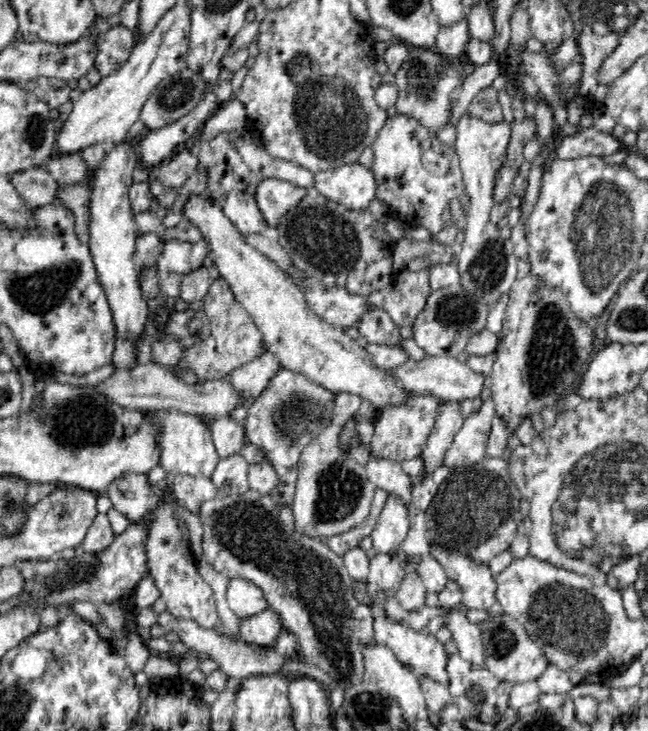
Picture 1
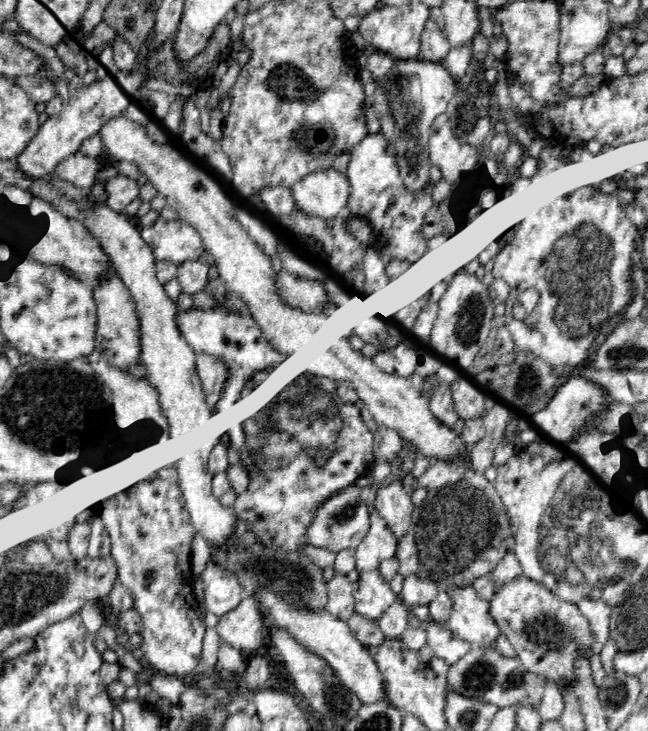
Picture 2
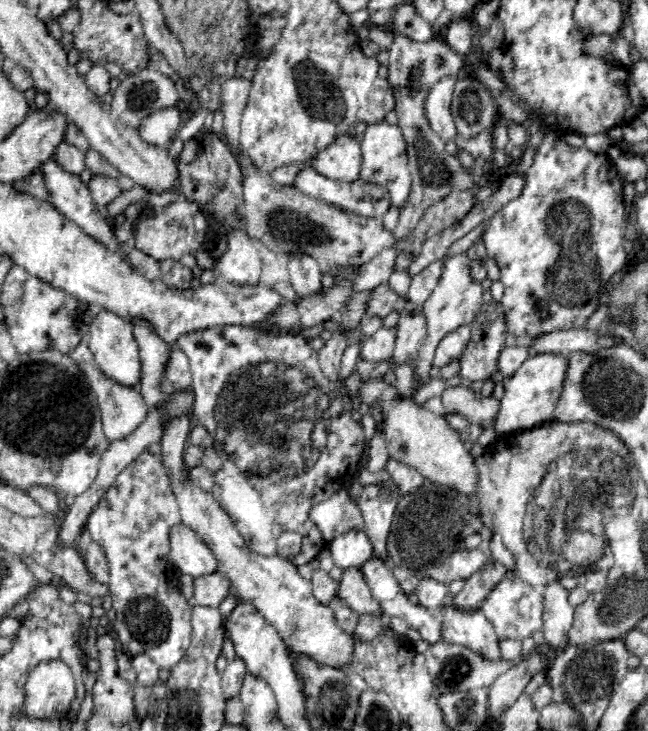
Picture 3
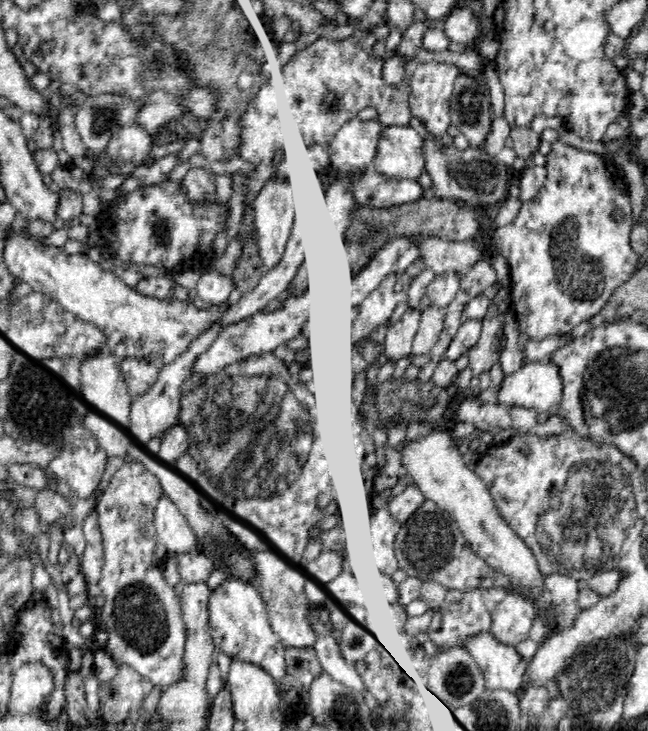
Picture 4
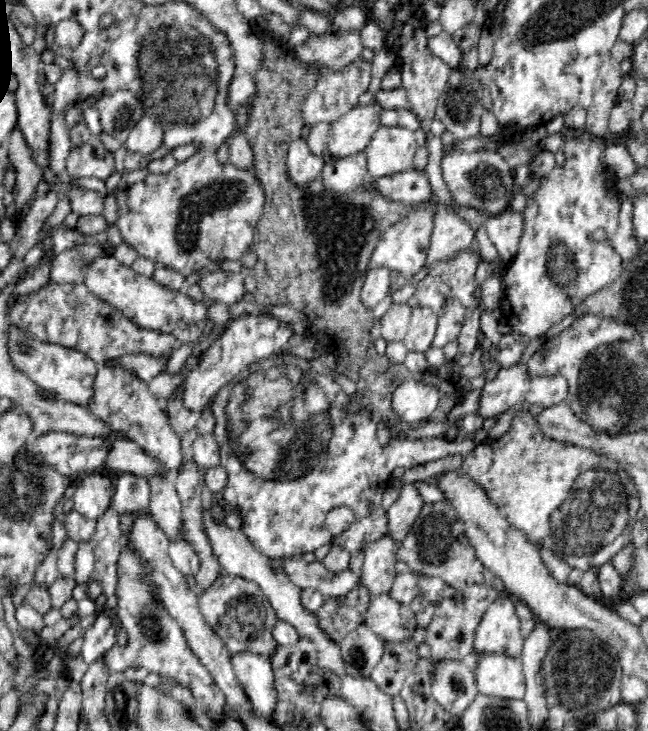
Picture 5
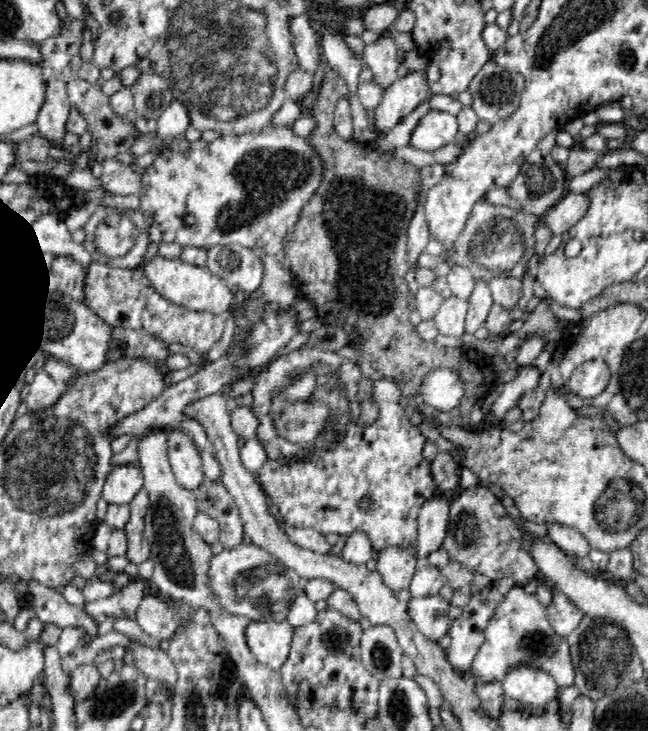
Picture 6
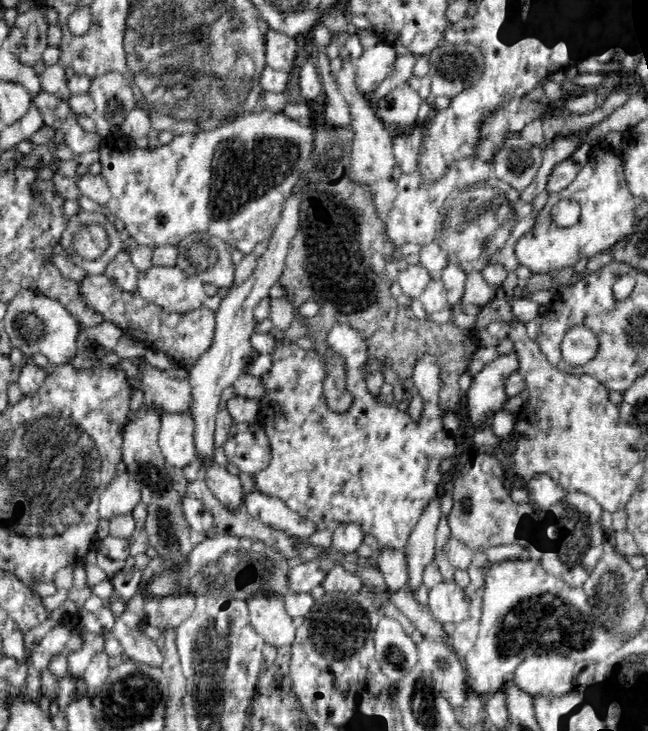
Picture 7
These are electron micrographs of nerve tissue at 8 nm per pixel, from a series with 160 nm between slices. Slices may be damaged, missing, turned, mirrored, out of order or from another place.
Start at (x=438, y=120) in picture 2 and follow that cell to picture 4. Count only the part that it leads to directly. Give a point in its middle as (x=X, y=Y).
(x=431, y=86)

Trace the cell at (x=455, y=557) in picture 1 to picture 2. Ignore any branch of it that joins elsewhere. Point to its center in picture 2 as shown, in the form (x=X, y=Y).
(x=470, y=619)

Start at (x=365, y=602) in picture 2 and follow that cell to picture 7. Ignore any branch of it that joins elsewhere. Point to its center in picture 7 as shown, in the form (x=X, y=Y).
(x=449, y=602)

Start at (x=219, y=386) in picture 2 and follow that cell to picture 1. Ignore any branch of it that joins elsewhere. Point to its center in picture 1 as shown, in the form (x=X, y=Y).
(x=251, y=380)

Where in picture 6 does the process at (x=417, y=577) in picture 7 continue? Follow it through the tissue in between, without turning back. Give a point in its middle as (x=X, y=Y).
(x=434, y=517)

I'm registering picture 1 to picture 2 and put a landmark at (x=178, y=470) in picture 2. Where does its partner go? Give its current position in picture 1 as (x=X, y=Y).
(x=188, y=462)

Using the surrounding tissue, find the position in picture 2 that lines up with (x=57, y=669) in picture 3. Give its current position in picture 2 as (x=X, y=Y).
(x=75, y=694)

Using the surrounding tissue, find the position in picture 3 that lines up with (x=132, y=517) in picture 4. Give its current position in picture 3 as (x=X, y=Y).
(x=136, y=524)

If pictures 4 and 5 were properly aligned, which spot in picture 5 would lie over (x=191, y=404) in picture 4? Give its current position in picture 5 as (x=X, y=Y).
(x=212, y=392)

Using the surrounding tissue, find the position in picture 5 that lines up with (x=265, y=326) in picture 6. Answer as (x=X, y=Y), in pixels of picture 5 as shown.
(x=233, y=345)

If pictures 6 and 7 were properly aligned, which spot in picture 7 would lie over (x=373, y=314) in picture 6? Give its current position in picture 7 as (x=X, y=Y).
(x=354, y=299)

